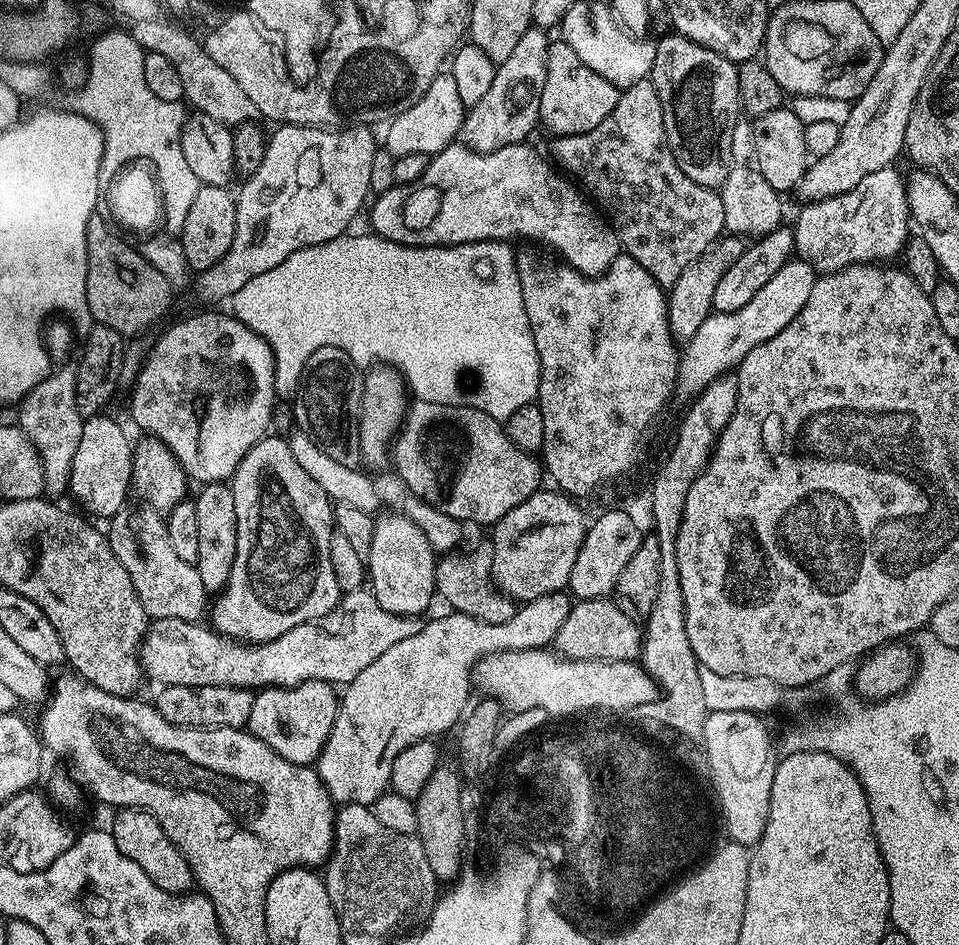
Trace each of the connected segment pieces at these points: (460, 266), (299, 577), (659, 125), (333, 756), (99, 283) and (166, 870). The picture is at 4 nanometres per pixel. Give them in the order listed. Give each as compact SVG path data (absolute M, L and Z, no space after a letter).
M345 234L330 242L322 242L318 246L310 246L290 254L282 266L274 270L266 270L266 274L258 274L258 278L250 278L238 294L230 301L231 315L241 320L254 334L263 338L272 347L276 369L274 370L274 386L277 397L295 397L296 387L300 384L300 375L306 366L306 358L314 354L314 350L322 350L322 346L334 346L351 358L361 370L373 366L391 366L401 373L417 400L429 400L435 404L453 404L466 406L474 410L482 410L490 414L490 418L501 422L510 418L514 410L533 403L540 395L540 359L534 346L534 334L530 330L530 322L526 318L526 306L522 302L522 286L516 269L516 252L511 243L502 240L483 240L473 244L454 244L438 248L411 248L405 244L395 244L383 240L381 236L352 236Z
M275 434L263 436L242 458L230 485L237 515L237 554L228 584L211 605L211 627L245 644L265 644L302 622L330 614L342 595L330 566L334 504L298 466L289 441Z
M651 79L623 89L618 106L614 106L614 110L610 110L610 114L606 114L606 118L602 118L594 130L586 130L586 134L558 136L551 142L551 159L595 201L599 211L616 231L621 249L651 274L661 288L671 289L672 284L682 278L682 270L686 270L686 266L694 263L725 235L719 191L703 188L698 186L698 182L686 178L674 154L668 149L666 126L662 122L662 102L658 102Z
M563 591L551 592L542 598L523 601L523 603L517 607L514 618L510 618L510 622L502 622L501 624L478 622L474 618L470 618L461 612L449 611L447 613L448 616L436 616L429 624L428 621L421 623L418 634L413 634L410 638L405 638L403 642L398 642L396 645L390 646L390 650L386 650L386 654L382 654L382 658L377 658L375 662L370 662L370 666L366 666L366 670L362 670L362 674L358 674L358 678L351 680L339 697L340 709L334 718L334 726L330 730L330 734L324 743L324 748L320 751L320 756L316 759L314 765L317 774L322 778L326 790L330 794L330 798L340 806L345 804L367 804L371 806L389 787L390 770L394 766L394 758L398 758L398 754L402 754L402 750L406 750L406 746L414 746L414 742L418 742L419 740L437 738L436 736L440 735L442 732L448 730L450 732L459 725L470 704L468 695L474 692L474 669L476 667L476 662L478 660L483 660L486 656L492 656L496 652L521 652L522 650L530 650L531 648L547 649L549 645L555 641L558 630L562 630L562 622L566 622L566 614L568 613L569 607L569 593Z
M103 215L92 216L88 223L88 234L86 244L88 246L88 273L86 274L86 302L88 309L95 323L102 326L110 326L110 330L118 330L126 338L136 338L139 332L144 332L147 328L152 328L168 312L168 307L172 304L174 289L166 278L162 278L162 273L154 270L146 258L142 258L139 247L127 244L119 231L111 232L108 229L109 221Z
M121 808L115 815L110 831L114 842L118 842L118 850L122 850L122 854L126 854L130 862L135 862L145 872L146 878L154 882L154 886L166 890L171 896L191 893L194 881L190 866L178 846L170 842L170 838L166 838L156 819L137 808Z

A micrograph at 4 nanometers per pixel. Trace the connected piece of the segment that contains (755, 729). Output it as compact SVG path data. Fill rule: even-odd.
M742 710L709 712L704 720L702 747L708 759L719 811L724 811L724 828L728 831L725 833L727 839L745 846L759 844L766 828L770 786L778 759L764 720L763 715Z

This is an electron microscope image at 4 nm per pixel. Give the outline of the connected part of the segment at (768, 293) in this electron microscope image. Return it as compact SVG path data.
M793 258L762 286L762 290L758 290L758 294L754 294L754 298L750 298L750 302L746 302L746 306L742 306L742 310L713 312L679 353L675 391L685 398L696 396L717 376L731 373L754 346L770 342L774 334L786 330L786 326L798 318L798 310L806 306L806 298L810 298L810 290L814 290L817 279L818 273L808 261Z

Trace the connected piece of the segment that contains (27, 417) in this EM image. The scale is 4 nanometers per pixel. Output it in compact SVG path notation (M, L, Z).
M53 371L34 388L29 396L25 396L19 405L19 427L23 428L30 442L40 453L40 461L44 467L44 490L49 497L60 498L69 491L71 467L74 466L74 454L82 437L85 417L81 416L76 401L76 373Z

